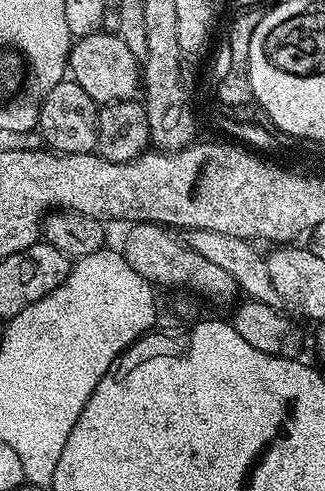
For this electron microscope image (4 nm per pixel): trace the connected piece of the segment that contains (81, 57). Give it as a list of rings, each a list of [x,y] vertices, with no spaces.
[[[104,30],[82,36],[70,47],[67,72],[76,84],[91,94],[99,106],[136,97],[143,80],[142,65],[131,54],[131,49],[124,44],[123,38],[119,38],[116,32]]]

